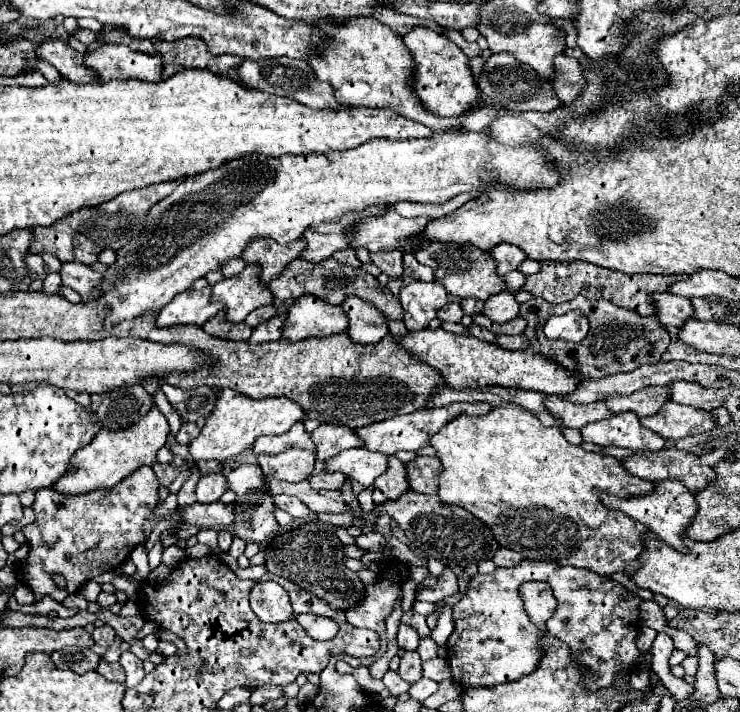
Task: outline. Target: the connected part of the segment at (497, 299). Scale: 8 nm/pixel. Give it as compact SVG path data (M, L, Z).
M503 290L495 296L491 296L489 300L485 300L485 310L483 314L487 318L491 318L497 324L509 322L513 318L517 318L519 314L519 304L515 302L515 296L509 290Z

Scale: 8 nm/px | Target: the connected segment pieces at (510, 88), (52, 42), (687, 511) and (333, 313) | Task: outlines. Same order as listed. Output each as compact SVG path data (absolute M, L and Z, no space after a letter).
M493 54L489 60L485 60L485 66L475 82L477 82L477 88L483 94L483 98L491 100L499 108L507 108L507 110L515 110L515 112L525 112L525 110L551 112L561 106L561 100L557 98L549 80L545 76L539 76L537 72L533 72L533 68L519 64L509 54Z
M45 38L41 44L37 44L37 56L53 64L71 82L85 84L95 80L95 72L83 66L83 54L69 48L69 44L59 38Z
M659 480L653 482L653 490L647 494L637 494L631 498L617 498L617 496L609 496L605 492L601 492L601 502L605 504L605 508L609 510L619 510L625 516L629 516L631 520L641 522L649 532L653 532L659 540L663 540L665 544L673 546L679 552L687 552L681 534L685 532L685 526L691 522L691 518L697 512L697 502L693 498L693 492L689 492L683 484L679 484L677 480Z
M301 296L285 312L285 324L281 328L283 338L299 342L305 338L323 338L329 334L345 332L347 316L339 306L331 306L315 296Z

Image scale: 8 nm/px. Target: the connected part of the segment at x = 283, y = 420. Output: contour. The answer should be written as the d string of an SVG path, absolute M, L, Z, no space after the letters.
M223 388L213 412L207 416L207 422L201 428L201 434L191 440L189 454L195 462L199 462L199 460L223 462L223 460L237 456L243 450L251 448L259 436L287 432L297 420L305 420L305 414L301 408L297 408L295 402L291 402L287 398L253 400L253 398L247 398L235 390Z

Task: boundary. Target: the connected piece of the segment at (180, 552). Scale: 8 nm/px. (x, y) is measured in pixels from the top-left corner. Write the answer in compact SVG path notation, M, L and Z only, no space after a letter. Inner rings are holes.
M175 542L169 548L165 548L161 562L167 564L167 566L171 566L171 568L175 568L183 558L185 558L185 550L181 546L177 546L177 542Z

